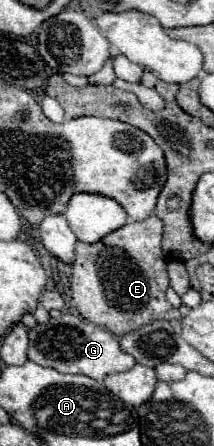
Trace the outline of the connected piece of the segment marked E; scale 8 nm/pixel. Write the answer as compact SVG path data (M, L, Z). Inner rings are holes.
M150 216L142 222L130 222L112 234L104 236L100 242L94 244L76 244L76 258L72 264L72 300L76 310L90 322L104 326L116 336L126 334L128 330L136 330L144 324L150 324L152 320L180 320L180 314L176 308L170 306L166 300L166 288L168 288L168 260L162 258L164 252L160 248L162 240L162 220L158 216Z

